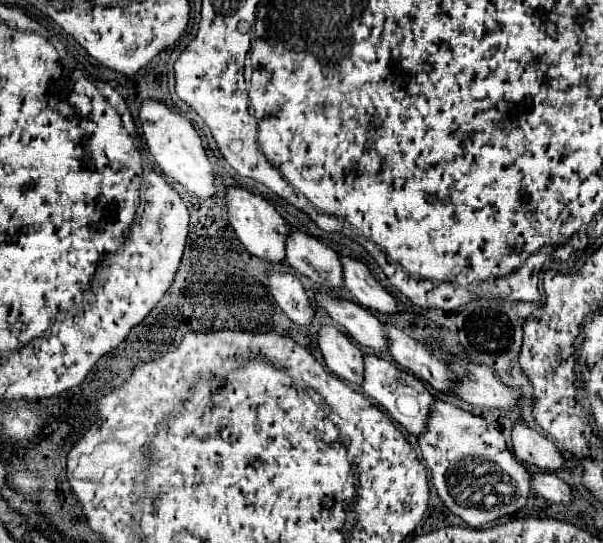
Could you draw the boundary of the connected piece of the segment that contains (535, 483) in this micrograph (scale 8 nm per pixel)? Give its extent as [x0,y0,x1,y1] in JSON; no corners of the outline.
[532,472,574,504]

